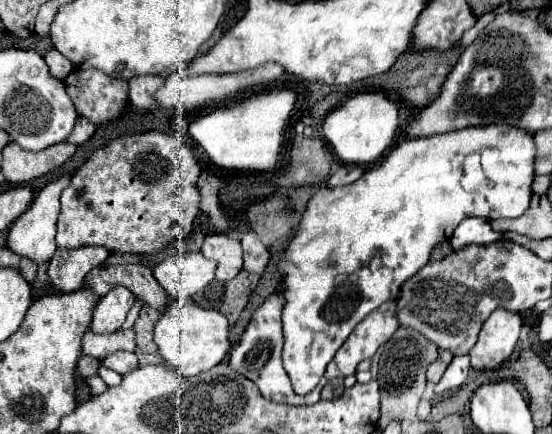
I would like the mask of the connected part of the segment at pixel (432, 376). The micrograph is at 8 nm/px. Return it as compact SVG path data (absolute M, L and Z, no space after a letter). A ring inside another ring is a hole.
M440 351L440 357L428 367L428 371L426 371L426 379L428 379L428 383L432 383L432 385L436 385L438 381L440 381L440 377L442 377L442 373L446 371L446 367L450 365L450 361L452 361L452 353L450 351Z

